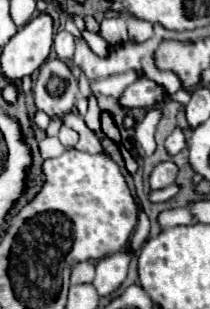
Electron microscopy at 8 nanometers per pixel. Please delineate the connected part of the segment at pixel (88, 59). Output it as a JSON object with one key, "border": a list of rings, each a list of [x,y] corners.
{"border":[[[74,38],[76,40],[76,54],[74,54],[74,62],[86,72],[86,76],[90,80],[108,76],[108,66],[106,66],[106,58],[100,58],[98,54],[94,54],[90,50],[90,46],[82,40],[82,38]]]}

